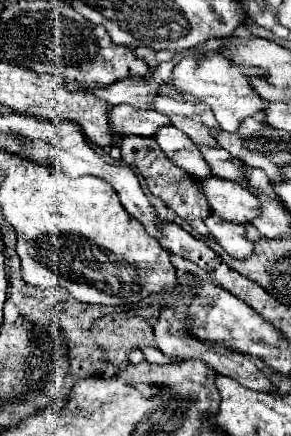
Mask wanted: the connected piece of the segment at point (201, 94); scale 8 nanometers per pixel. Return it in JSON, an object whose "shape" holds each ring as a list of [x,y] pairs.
{"shape":[[[206,48],[200,58],[190,54],[174,66],[172,86],[186,100],[204,102],[206,106],[210,106],[210,110],[214,112],[220,128],[226,130],[226,132],[234,132],[242,118],[252,116],[252,114],[256,114],[264,108],[262,98],[254,92],[254,88],[248,82],[250,72],[254,72],[254,68],[234,68],[234,64],[224,60],[224,56],[220,52]]]}

